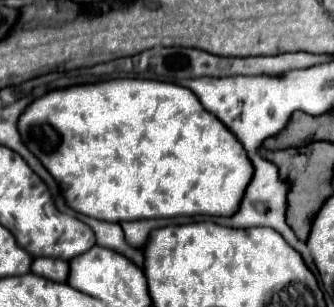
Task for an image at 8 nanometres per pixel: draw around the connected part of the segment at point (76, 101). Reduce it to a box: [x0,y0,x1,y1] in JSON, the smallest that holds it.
[19,80,253,222]

